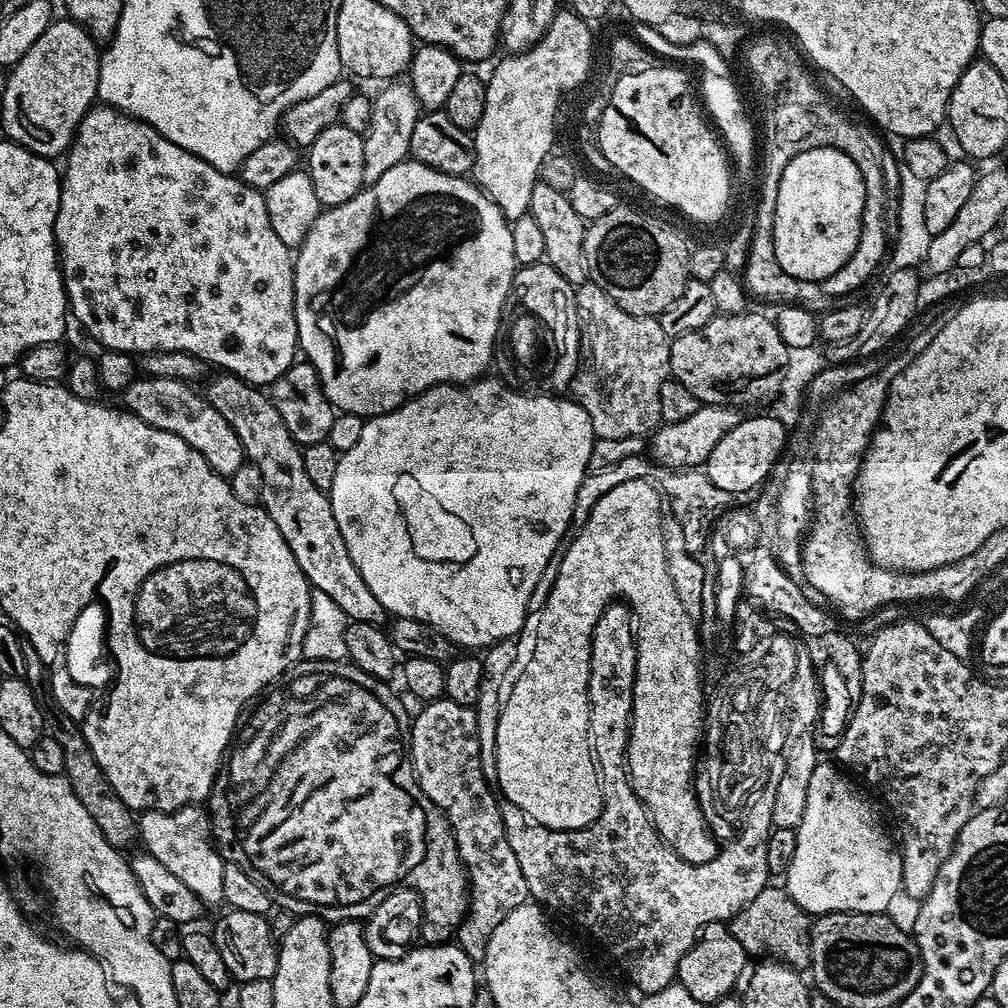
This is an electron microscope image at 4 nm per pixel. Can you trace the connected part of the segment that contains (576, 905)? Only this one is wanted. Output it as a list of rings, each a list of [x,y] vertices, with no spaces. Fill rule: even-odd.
[[[613,602],[598,618],[592,635],[592,657],[588,679],[590,722],[588,734],[592,751],[598,761],[600,782],[604,790],[603,810],[589,826],[559,832],[541,824],[533,824],[509,800],[499,801],[506,842],[522,866],[529,897],[545,909],[553,908],[569,916],[584,932],[600,943],[600,948],[624,971],[624,976],[640,994],[657,992],[676,980],[682,954],[694,946],[707,924],[722,924],[737,916],[763,888],[769,887],[766,866],[766,841],[744,842],[744,852],[730,856],[721,851],[710,862],[691,864],[683,860],[661,837],[628,779],[627,744],[632,720],[632,691],[635,680],[636,629],[632,609],[623,602]]]

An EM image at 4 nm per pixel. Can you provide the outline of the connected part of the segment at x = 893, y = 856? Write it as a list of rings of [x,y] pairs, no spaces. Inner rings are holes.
[[[817,763],[810,778],[806,810],[796,829],[798,846],[794,846],[794,862],[790,862],[786,873],[786,891],[804,912],[813,917],[825,916],[828,912],[887,913],[892,899],[902,892],[902,858],[871,802],[843,776],[845,773],[835,763],[832,764]]]

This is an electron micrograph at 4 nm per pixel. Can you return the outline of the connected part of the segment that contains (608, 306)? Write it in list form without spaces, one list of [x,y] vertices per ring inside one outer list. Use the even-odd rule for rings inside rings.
[[[591,282],[576,288],[576,317],[580,327],[580,350],[575,365],[574,389],[576,388],[578,402],[590,418],[593,437],[601,440],[647,437],[661,423],[660,391],[670,376],[670,338],[662,330],[659,319],[655,316],[635,316],[622,310],[622,306],[618,306],[618,302],[614,302],[614,298],[602,290],[602,286]]]

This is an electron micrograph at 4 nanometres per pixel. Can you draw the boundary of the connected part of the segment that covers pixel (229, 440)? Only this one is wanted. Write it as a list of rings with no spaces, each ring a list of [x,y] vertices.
[[[137,378],[122,393],[123,407],[133,416],[142,418],[142,422],[182,438],[190,447],[198,450],[202,458],[206,458],[206,462],[218,475],[232,478],[246,464],[242,442],[238,434],[234,434],[230,422],[226,422],[226,418],[214,410],[212,403],[192,388],[195,387],[183,380]]]

